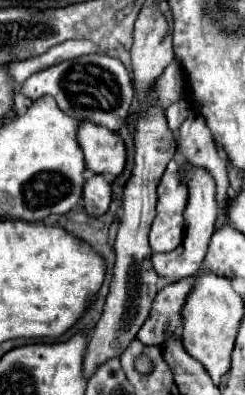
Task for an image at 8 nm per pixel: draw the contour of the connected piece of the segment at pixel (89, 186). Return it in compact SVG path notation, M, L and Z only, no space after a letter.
M91 175L89 179L85 179L83 185L83 207L89 215L103 215L109 209L113 191L111 191L111 183L103 177L103 175Z

